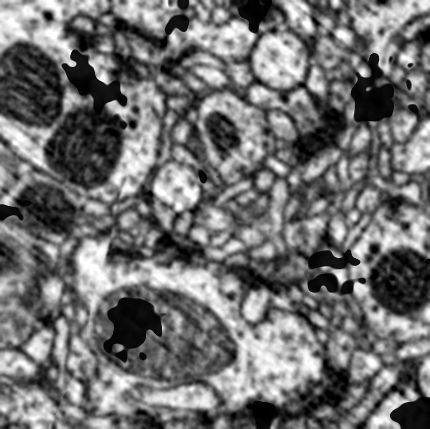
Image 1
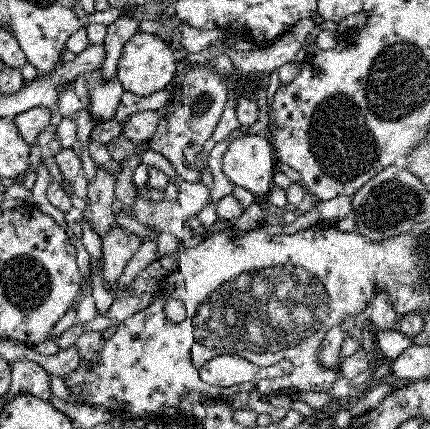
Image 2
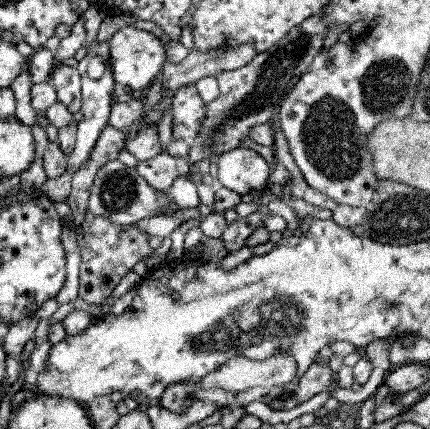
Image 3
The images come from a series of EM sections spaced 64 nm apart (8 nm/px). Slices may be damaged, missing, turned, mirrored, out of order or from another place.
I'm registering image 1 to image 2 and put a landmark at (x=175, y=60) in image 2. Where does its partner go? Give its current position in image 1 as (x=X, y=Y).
(x=252, y=58)

